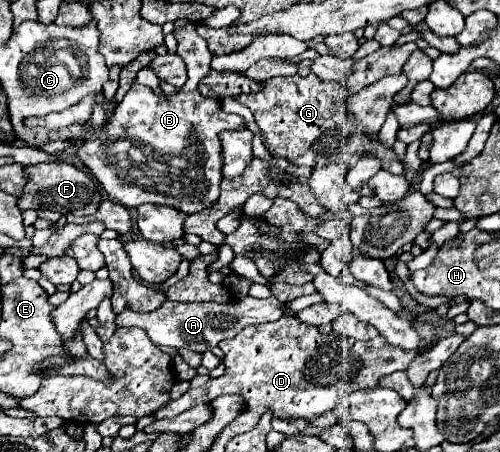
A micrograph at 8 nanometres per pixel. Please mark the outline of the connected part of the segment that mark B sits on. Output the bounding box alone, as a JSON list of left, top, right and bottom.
[75,24,245,214]

